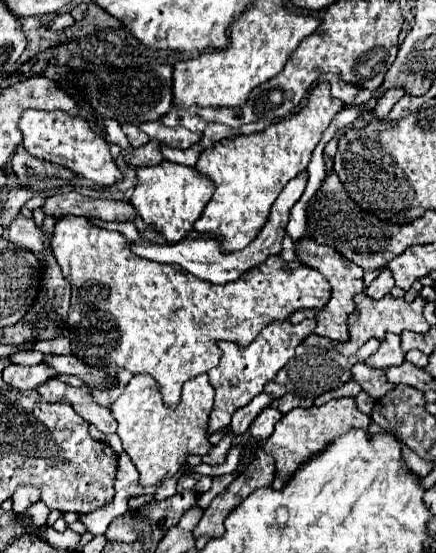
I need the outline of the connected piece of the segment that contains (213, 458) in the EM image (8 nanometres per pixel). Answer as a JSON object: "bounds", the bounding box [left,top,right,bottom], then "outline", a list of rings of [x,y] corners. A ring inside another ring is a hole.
{"bounds":[202,429,234,465],"outline":[[[228,429],[228,431],[224,433],[224,437],[220,439],[220,443],[218,443],[216,447],[212,447],[212,451],[202,457],[202,461],[208,463],[208,465],[220,465],[220,463],[224,463],[226,453],[228,453],[228,449],[230,449],[230,445],[232,445],[232,435],[234,435],[234,433]]]}

